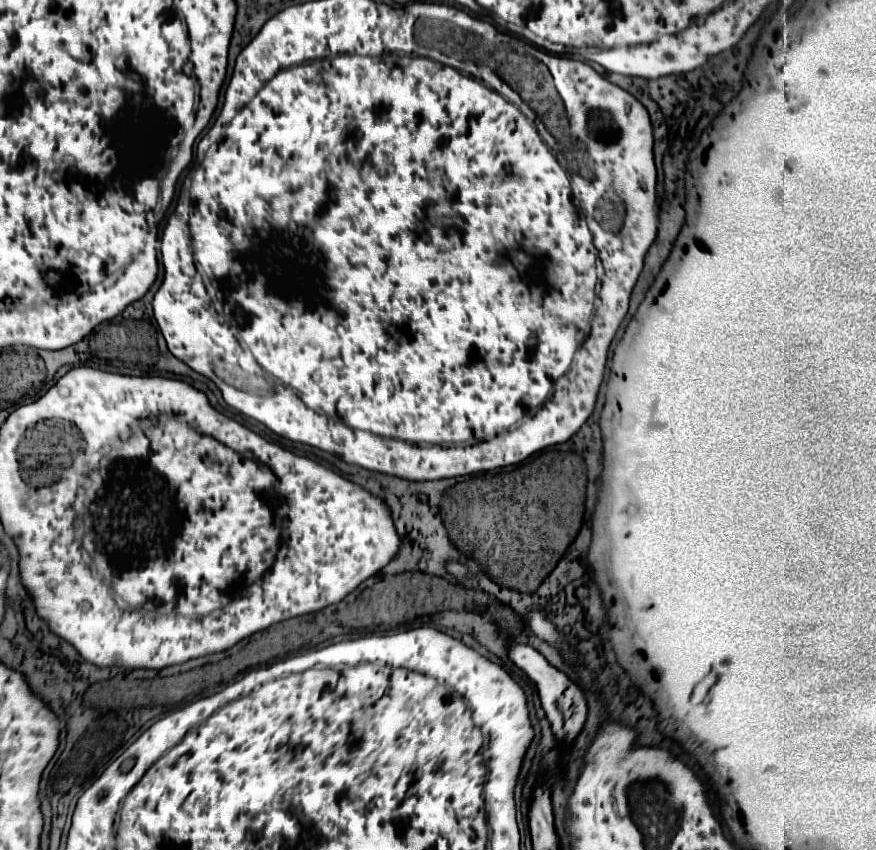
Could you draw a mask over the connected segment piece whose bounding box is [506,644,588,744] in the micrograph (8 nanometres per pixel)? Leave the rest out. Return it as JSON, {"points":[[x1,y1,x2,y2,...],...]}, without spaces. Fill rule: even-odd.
{"points":[[508,644,506,650,508,650,508,658,510,658,520,670,524,670,526,676,536,684,536,690,538,690,542,708,544,708,544,712,546,712,548,722,552,724,552,730,554,730,556,738,558,738,560,742,570,744,570,742,578,736,578,732,580,732,580,728,582,728,582,724,584,724,584,720,586,720,588,708,586,708,586,696,584,696,584,692,582,692,582,690,578,688,578,684,576,684,574,680,570,680,564,672,560,672,560,670,554,668,554,666,550,666,550,664,546,662,546,658,544,658,540,652,536,652,532,646,528,646,528,644]]}

